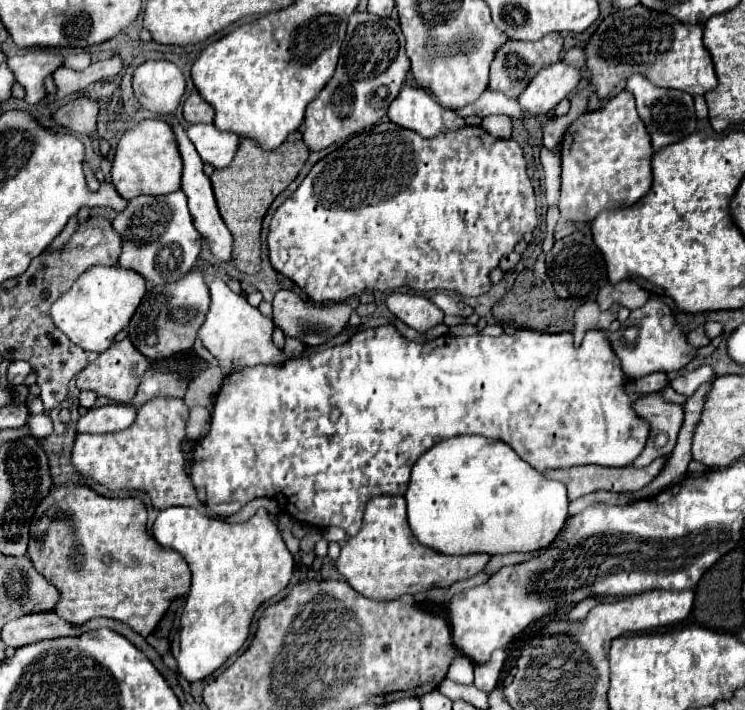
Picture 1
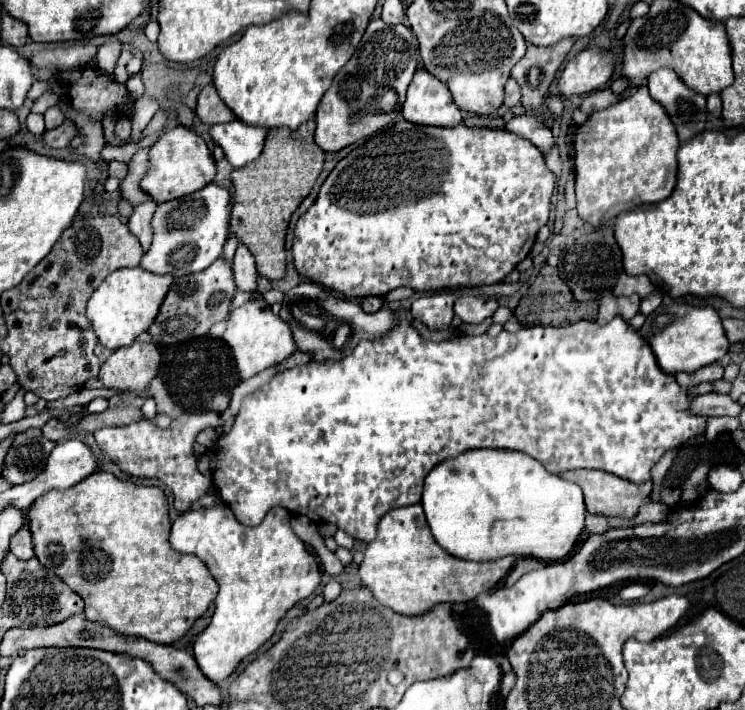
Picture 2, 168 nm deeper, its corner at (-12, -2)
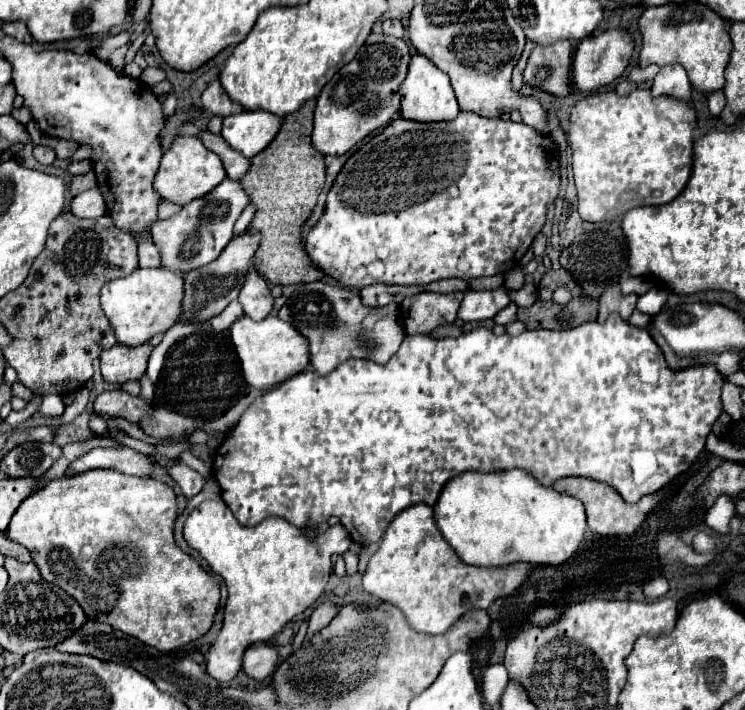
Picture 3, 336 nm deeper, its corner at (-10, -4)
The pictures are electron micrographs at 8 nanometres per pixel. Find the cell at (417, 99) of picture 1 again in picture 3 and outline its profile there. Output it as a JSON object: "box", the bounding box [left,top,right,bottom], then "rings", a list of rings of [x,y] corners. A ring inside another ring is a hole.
{"box":[400,54,460,122],"rings":[[[414,54],[410,60],[408,76],[400,84],[400,94],[402,94],[402,108],[400,114],[408,120],[416,122],[442,122],[442,120],[454,120],[460,112],[452,84],[448,76],[434,66],[426,56]]]}

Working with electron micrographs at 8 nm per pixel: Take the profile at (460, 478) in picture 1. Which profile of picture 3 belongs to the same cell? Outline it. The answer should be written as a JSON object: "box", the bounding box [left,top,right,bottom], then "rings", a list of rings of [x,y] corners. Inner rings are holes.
{"box":[434,470,586,566],"rings":[[[526,470],[496,474],[464,472],[452,478],[434,506],[440,532],[456,554],[472,566],[506,566],[528,562],[534,566],[564,564],[586,534],[586,514],[580,500],[538,484]]]}

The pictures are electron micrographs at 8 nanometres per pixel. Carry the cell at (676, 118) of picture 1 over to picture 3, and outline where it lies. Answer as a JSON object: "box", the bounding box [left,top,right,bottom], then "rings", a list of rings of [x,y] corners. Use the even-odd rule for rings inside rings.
{"box":[652,64,690,102],"rings":[[[680,64],[662,66],[660,72],[656,74],[652,84],[652,96],[662,96],[662,94],[690,102],[690,82],[686,70]]]}

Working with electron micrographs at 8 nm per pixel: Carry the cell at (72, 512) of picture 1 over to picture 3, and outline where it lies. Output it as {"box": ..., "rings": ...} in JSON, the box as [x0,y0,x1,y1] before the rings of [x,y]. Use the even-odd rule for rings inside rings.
{"box":[6,470,220,652],"rings":[[[94,470],[94,472],[82,472],[82,476],[70,476],[70,478],[56,478],[52,482],[48,482],[44,488],[40,488],[38,492],[34,492],[32,496],[28,496],[28,500],[14,512],[6,536],[18,544],[22,544],[24,548],[30,550],[34,564],[38,566],[42,578],[50,584],[60,586],[62,590],[66,590],[86,612],[86,616],[90,620],[98,620],[98,622],[106,622],[110,624],[114,630],[120,630],[124,634],[130,634],[138,640],[142,640],[144,644],[150,644],[154,648],[158,648],[160,652],[170,652],[176,648],[186,646],[192,640],[198,640],[200,636],[204,636],[212,624],[214,624],[214,616],[218,610],[218,602],[220,602],[220,586],[218,582],[204,572],[204,568],[186,552],[182,552],[176,546],[174,540],[174,524],[176,524],[178,512],[176,512],[176,492],[154,478],[138,478],[138,476],[128,476],[122,474],[118,470]]]}

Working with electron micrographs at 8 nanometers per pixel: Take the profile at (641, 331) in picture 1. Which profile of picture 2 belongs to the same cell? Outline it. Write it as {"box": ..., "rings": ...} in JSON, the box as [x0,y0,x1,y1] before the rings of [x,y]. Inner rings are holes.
{"box":[638,306,728,374],"rings":[[[660,306],[660,310],[654,310],[646,316],[646,322],[638,332],[650,344],[658,366],[668,374],[696,372],[708,364],[718,362],[728,352],[728,338],[724,334],[722,320],[710,306]]]}

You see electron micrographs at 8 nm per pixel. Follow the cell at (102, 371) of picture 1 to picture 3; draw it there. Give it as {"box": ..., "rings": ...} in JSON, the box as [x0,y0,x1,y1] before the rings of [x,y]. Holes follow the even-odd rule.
{"box":[100,344,152,384],"rings":[[[114,344],[100,354],[102,376],[110,384],[124,384],[128,380],[138,380],[146,372],[146,362],[152,352],[152,344],[142,344],[136,348]]]}

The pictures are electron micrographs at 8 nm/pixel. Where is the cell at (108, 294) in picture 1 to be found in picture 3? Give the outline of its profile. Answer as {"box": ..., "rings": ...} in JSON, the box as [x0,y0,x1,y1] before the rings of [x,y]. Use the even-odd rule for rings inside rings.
{"box":[100,268,184,346],"rings":[[[138,268],[124,278],[116,278],[104,284],[100,302],[118,342],[124,346],[140,346],[152,336],[170,330],[182,314],[182,288],[184,276],[166,268]]]}

